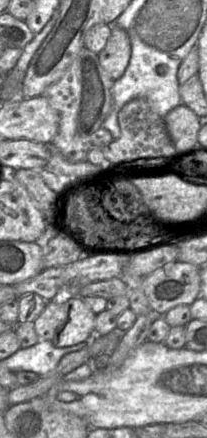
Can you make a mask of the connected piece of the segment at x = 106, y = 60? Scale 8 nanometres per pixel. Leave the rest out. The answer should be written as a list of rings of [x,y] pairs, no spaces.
[[[113,23],[111,35],[98,57],[100,65],[112,80],[118,80],[124,74],[131,57],[131,42],[128,33]]]

